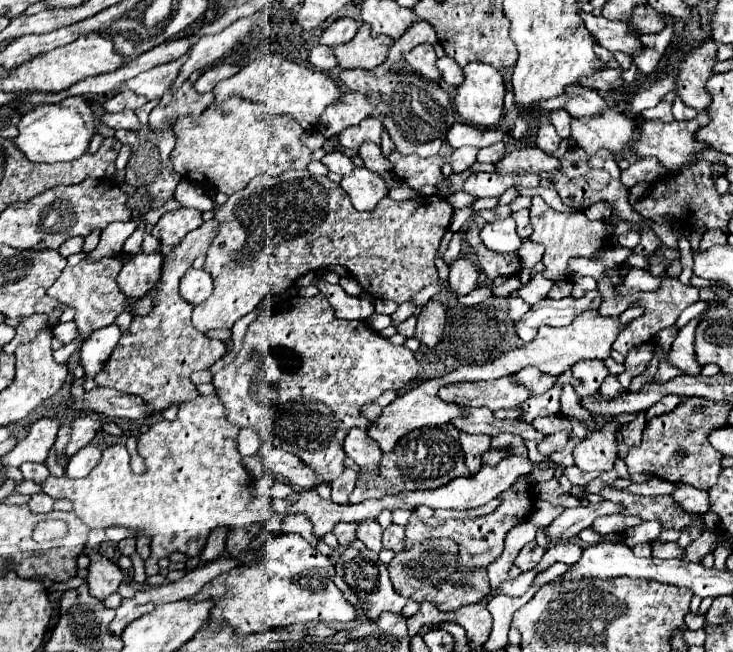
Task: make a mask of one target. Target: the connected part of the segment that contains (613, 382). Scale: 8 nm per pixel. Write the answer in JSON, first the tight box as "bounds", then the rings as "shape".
{"bounds":[600,375,626,399],"shape":[[[608,375],[604,381],[602,381],[602,387],[600,387],[600,395],[606,397],[606,399],[614,399],[614,397],[620,397],[624,395],[626,389],[618,383],[616,375]]]}

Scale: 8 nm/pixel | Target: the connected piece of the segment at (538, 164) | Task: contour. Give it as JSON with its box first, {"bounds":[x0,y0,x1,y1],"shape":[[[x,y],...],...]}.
{"bounds":[494,147,560,175],"shape":[[[524,147],[510,151],[500,163],[494,165],[498,175],[524,175],[524,173],[556,173],[560,171],[560,159],[544,153],[538,147]]]}

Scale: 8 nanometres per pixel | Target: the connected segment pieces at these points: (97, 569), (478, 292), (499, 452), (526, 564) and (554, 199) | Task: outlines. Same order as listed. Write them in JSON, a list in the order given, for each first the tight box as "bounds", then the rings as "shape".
[{"bounds":[88,555,122,599],"shape":[[[90,555],[90,567],[88,567],[88,589],[92,597],[106,599],[110,593],[118,589],[122,583],[122,571],[116,567],[114,561],[102,557],[102,555]]]},{"bounds":[458,288,493,306],"shape":[[[478,288],[468,293],[465,296],[458,298],[458,301],[465,306],[478,305],[488,297],[492,296],[493,293],[488,288]]]},{"bounds":[482,447,512,465],"shape":[[[504,447],[504,449],[490,449],[482,455],[482,465],[498,465],[504,457],[510,457],[512,449]]]},{"bounds":[514,541,544,571],"shape":[[[530,541],[520,549],[520,553],[514,559],[514,565],[518,565],[522,571],[530,571],[540,563],[542,555],[544,555],[544,549],[536,541]]]},{"bounds":[514,186,575,213],"shape":[[[514,186],[520,195],[534,197],[536,195],[542,197],[548,205],[550,205],[554,210],[562,213],[570,213],[575,209],[568,207],[562,203],[558,193],[553,187],[544,187],[538,186],[535,188],[522,188],[520,186]]]}]

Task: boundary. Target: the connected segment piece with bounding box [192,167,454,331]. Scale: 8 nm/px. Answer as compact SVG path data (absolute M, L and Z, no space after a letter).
M354 167L352 173L340 181L340 185L328 177L312 175L306 169L288 169L280 173L280 177L272 177L266 187L256 187L254 179L246 189L230 195L228 201L214 211L214 221L218 221L218 233L206 251L204 263L204 269L214 279L214 293L204 303L194 307L192 325L198 331L232 329L232 325L240 317L254 311L256 305L268 295L284 293L308 271L320 271L330 265L346 267L350 275L358 279L364 293L370 293L376 299L390 299L398 305L410 301L426 285L436 283L436 249L454 213L448 199L440 195L420 195L408 201L394 201L392 197L388 197L384 179L378 173L368 171L366 167Z

